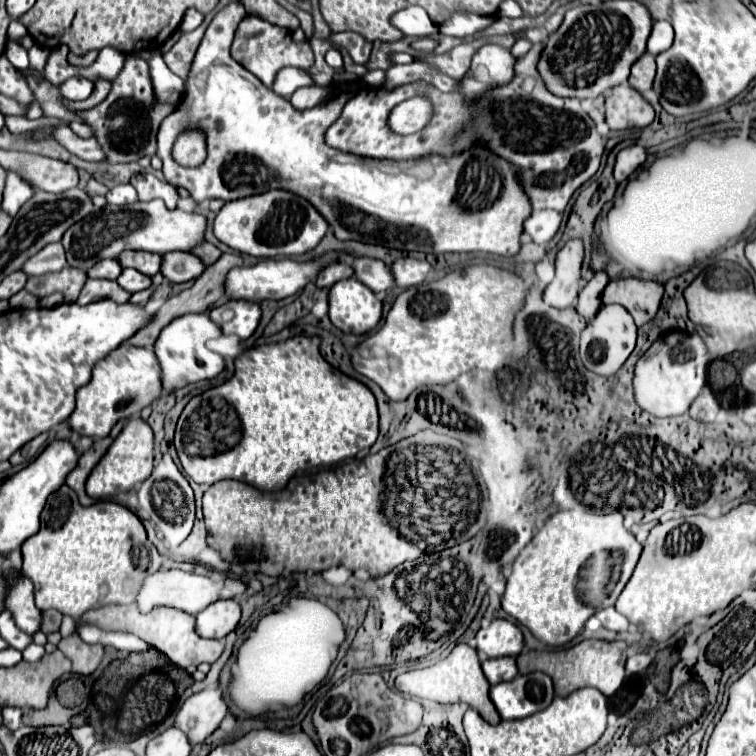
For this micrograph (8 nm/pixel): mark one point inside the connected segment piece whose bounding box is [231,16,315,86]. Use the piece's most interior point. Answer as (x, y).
(263, 48)

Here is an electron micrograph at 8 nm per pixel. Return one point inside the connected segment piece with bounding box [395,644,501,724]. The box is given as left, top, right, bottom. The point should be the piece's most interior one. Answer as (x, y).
(458, 678)

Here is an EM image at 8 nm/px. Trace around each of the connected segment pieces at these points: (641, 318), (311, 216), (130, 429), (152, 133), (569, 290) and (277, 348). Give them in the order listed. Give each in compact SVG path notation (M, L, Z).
M643 278L611 280L603 290L603 304L621 304L629 310L637 326L649 322L663 298L663 284Z
M285 190L263 192L261 196L249 196L245 200L225 202L213 222L215 236L237 252L245 252L261 258L297 256L315 248L327 232L323 216L301 196L293 196Z
M133 416L127 420L121 434L113 440L109 450L101 458L101 464L97 464L97 468L93 468L93 472L89 474L87 494L95 500L111 498L117 492L133 490L143 480L147 480L151 472L153 472L153 430L145 420Z
M133 54L125 56L125 66L119 72L119 76L111 82L111 92L107 98L91 108L91 110L77 110L75 114L93 128L97 142L101 148L105 148L105 162L117 164L117 162L135 162L141 156L153 156L155 154L155 142L157 142L157 128L163 122L165 116L169 116L175 110L173 104L159 104L153 94L151 78L147 72L147 62L141 58L135 58Z
M571 238L557 252L557 274L553 282L545 288L545 302L555 308L575 306L581 280L581 262L583 262L583 240Z
M295 336L289 338L281 344L269 344L269 346L257 346L257 348L249 348L247 352L243 352L237 360L235 360L235 374L231 380L227 380L221 386L209 388L207 392L195 396L189 400L189 404L185 406L185 410L179 416L177 422L177 430L175 430L175 448L181 460L183 470L197 482L197 484L205 484L211 486L219 480L225 478L233 478L233 480L241 480L247 482L259 490L281 490L285 488L285 484L299 472L305 470L309 466L319 466L319 464L335 464L341 463L345 458L355 456L359 450L363 448L371 448L377 440L379 434L379 416L377 416L377 402L375 396L371 394L371 390L357 382L355 378L349 378L347 374L335 370L319 352L321 346L321 338L319 336Z

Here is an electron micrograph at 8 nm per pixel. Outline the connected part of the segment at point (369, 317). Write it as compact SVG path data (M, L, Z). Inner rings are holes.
M357 278L339 280L329 290L331 322L351 334L367 334L381 320L381 300Z

